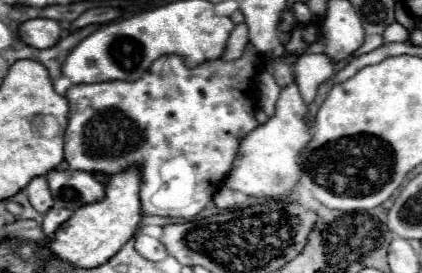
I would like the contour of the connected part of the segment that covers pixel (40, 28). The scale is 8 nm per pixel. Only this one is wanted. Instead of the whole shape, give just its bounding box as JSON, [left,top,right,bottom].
[19,19,61,49]

